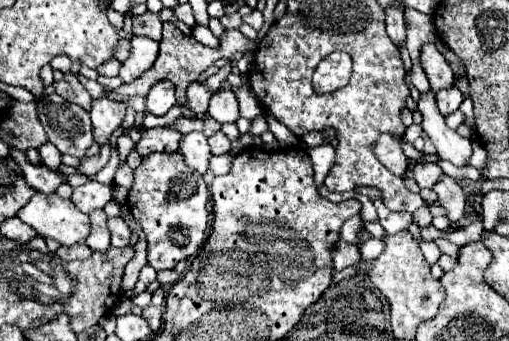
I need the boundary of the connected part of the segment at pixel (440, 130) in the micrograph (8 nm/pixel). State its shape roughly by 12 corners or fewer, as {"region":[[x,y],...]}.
{"region":[[434,91],[422,93],[422,127],[436,155],[466,167],[472,143],[446,127]]}

